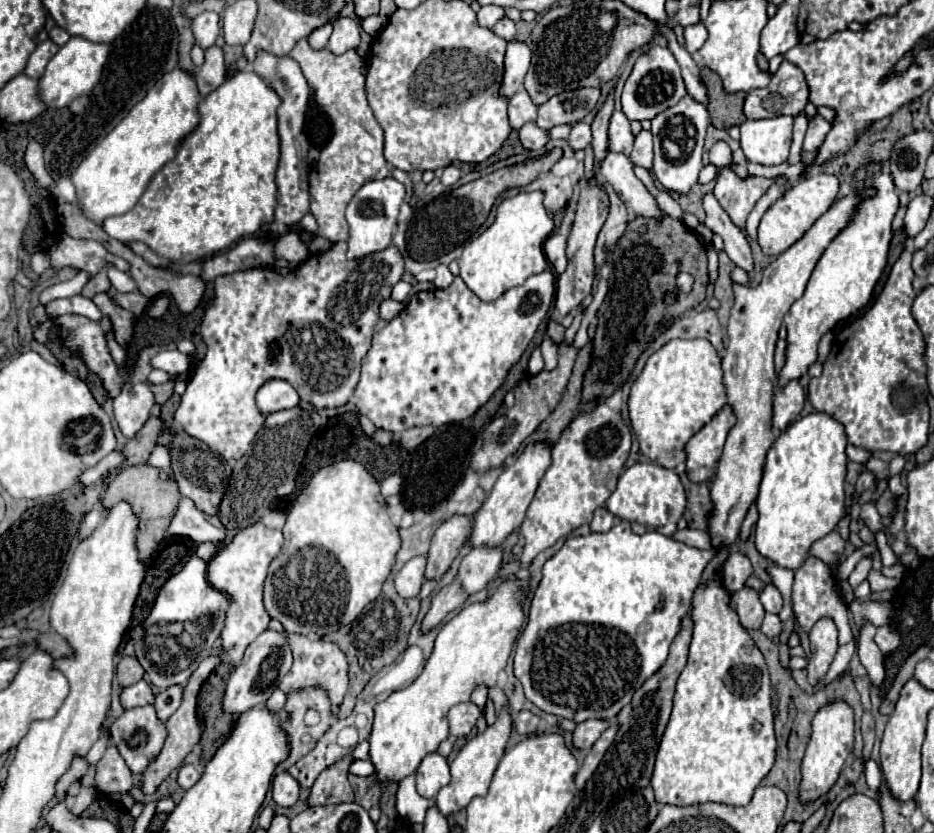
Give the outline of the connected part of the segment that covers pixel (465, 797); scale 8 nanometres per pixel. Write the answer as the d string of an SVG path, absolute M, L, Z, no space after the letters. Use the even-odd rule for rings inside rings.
M505 704L501 708L501 712L497 714L495 724L487 726L487 730L483 734L477 734L471 740L467 740L467 744L461 748L457 758L451 762L451 784L441 788L437 798L435 798L435 804L439 806L439 810L445 816L465 808L471 802L471 798L487 794L489 782L493 778L493 772L495 772L503 752L505 752L505 746L507 746L507 740L509 740L509 734L511 734L511 724L513 724L511 708L509 708L509 704Z

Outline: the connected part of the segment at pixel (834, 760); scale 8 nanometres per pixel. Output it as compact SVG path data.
M833 702L821 708L813 718L813 734L811 734L811 740L807 744L805 758L801 764L799 800L803 804L815 802L817 798L825 796L835 786L851 750L853 750L853 710L845 702Z

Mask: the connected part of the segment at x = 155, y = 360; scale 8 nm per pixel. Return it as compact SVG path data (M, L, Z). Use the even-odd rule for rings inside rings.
M163 350L159 354L155 354L149 364L157 370L165 370L171 376L179 376L185 374L189 370L189 356L181 354L179 350Z

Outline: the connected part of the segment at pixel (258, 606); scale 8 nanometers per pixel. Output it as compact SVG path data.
M261 522L237 532L229 544L225 544L207 564L209 584L229 596L229 610L225 614L225 624L221 630L223 662L229 662L231 672L237 670L247 646L269 628L269 614L263 608L263 580L271 560L279 554L283 546L281 530L271 530Z

